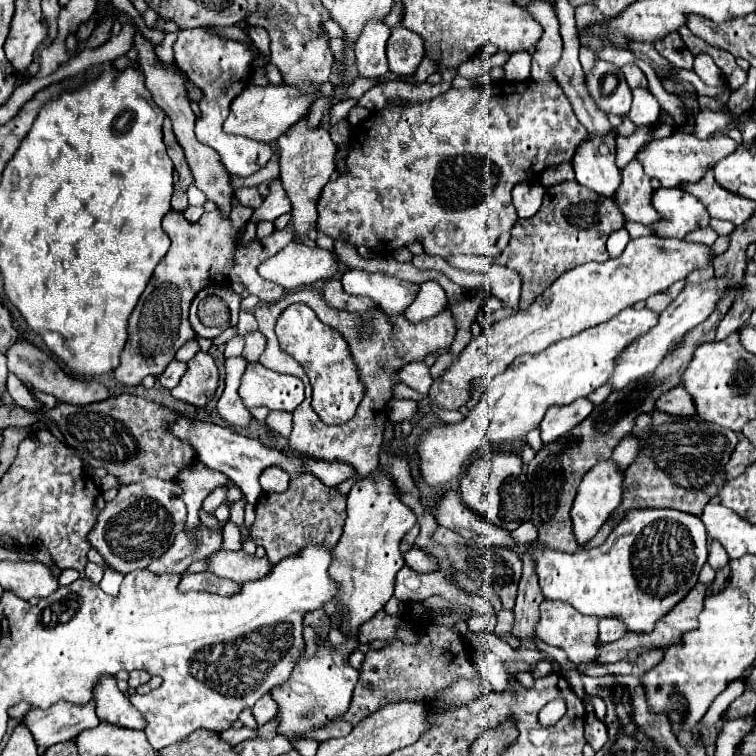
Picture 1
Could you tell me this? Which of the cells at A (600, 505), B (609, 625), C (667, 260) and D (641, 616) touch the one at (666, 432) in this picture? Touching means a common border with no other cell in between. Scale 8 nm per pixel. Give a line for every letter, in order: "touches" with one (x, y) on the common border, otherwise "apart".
A: touches (613, 509)
B: apart
C: apart
D: touches (639, 509)

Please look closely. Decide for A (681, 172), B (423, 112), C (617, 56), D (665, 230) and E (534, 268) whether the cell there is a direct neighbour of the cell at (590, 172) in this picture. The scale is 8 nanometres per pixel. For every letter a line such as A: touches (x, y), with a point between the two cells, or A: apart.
A: apart
B: touches (577, 145)
C: apart
D: apart
E: touches (592, 189)

